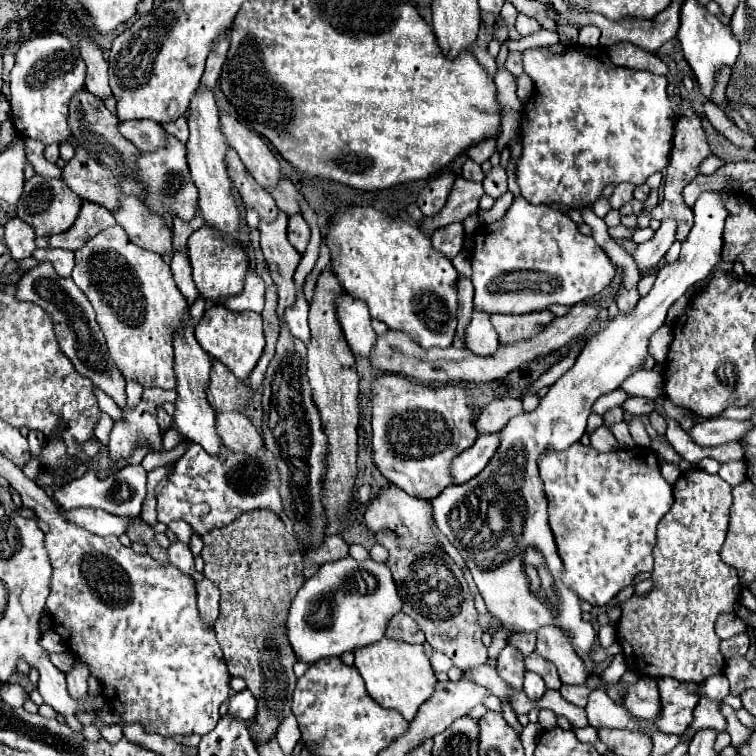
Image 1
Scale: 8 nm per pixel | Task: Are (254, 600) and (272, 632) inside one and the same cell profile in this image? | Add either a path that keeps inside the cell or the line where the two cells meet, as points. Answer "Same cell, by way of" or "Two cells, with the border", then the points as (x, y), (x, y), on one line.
Same cell, by way of (256, 617)

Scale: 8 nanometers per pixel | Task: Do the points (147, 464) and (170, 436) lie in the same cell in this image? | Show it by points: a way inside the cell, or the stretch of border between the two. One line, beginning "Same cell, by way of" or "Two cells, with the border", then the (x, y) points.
Two cells, with the border (165, 450), (172, 450), (177, 445), (186, 441)

